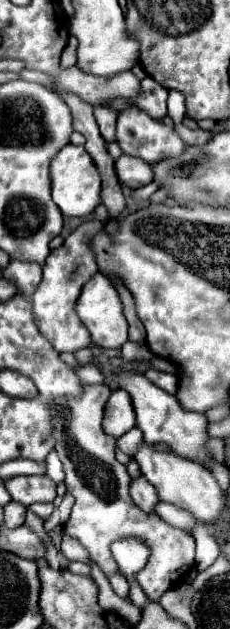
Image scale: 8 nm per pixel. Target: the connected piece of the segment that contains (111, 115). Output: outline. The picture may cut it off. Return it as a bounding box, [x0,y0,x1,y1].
[94,107,116,141]

